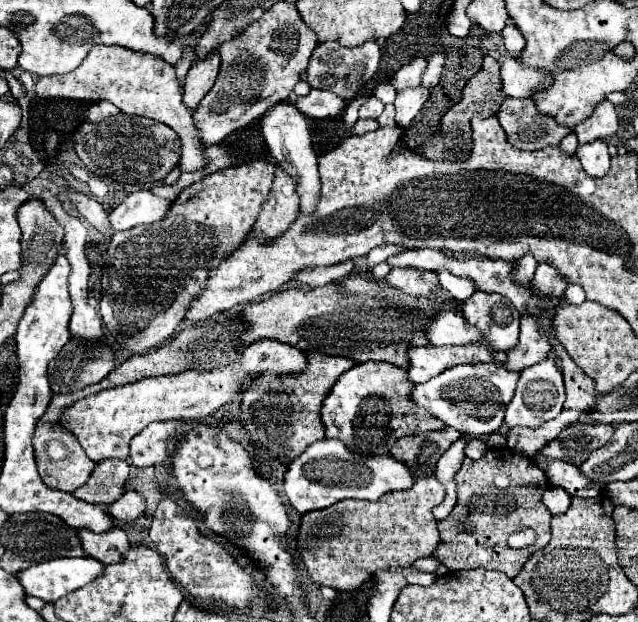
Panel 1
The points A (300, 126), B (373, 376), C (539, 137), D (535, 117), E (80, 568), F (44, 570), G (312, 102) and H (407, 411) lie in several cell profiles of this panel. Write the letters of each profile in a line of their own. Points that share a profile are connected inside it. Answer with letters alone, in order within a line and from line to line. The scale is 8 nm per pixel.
A
B H
C D
E F
G

